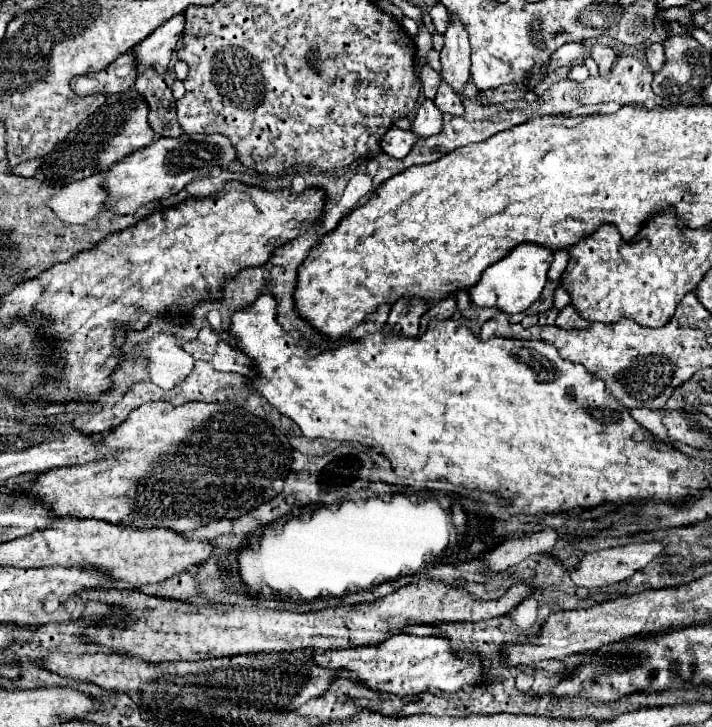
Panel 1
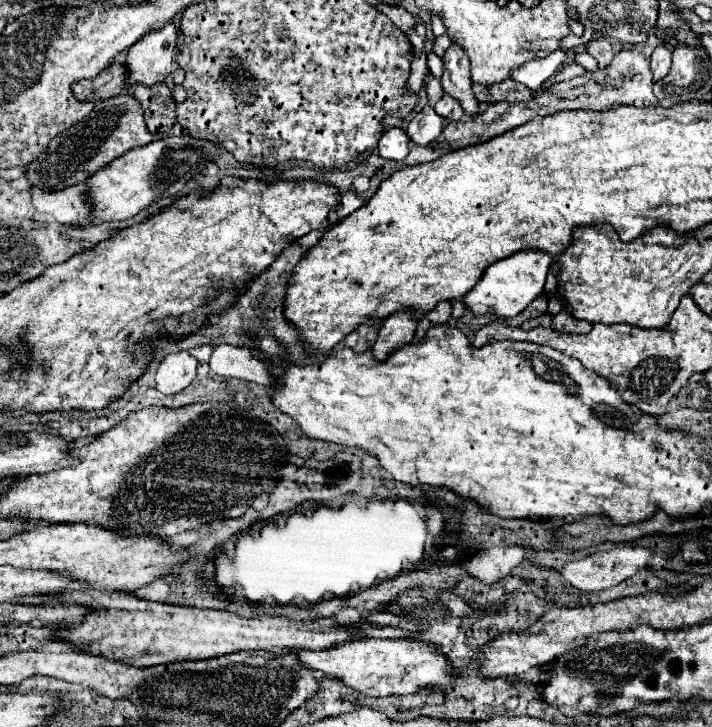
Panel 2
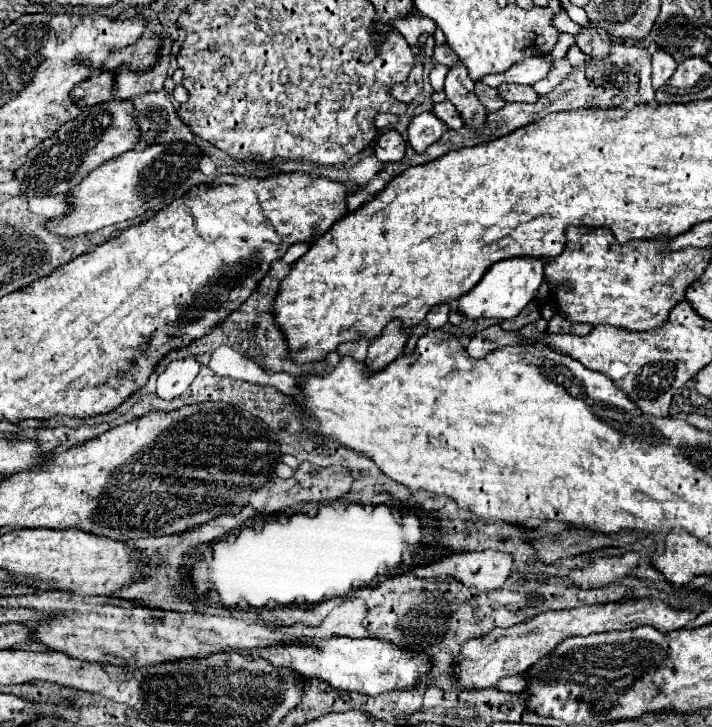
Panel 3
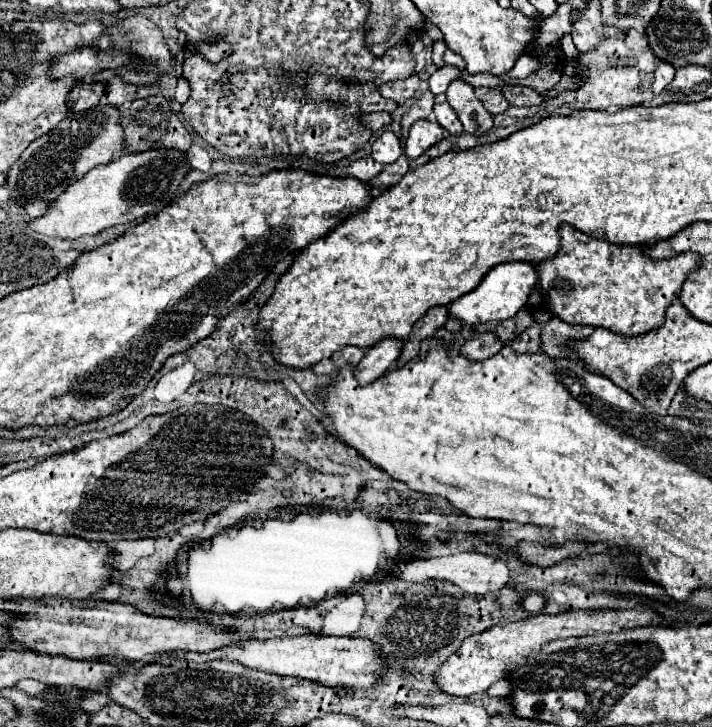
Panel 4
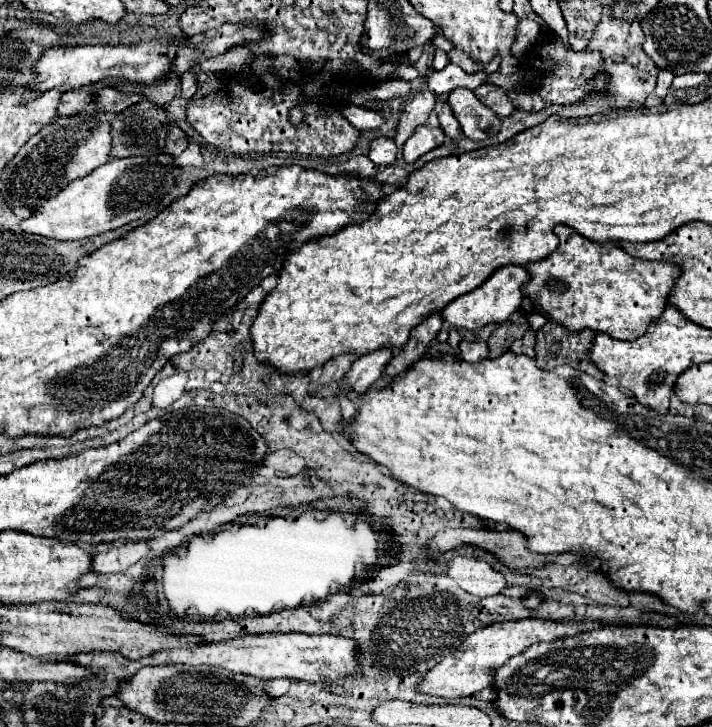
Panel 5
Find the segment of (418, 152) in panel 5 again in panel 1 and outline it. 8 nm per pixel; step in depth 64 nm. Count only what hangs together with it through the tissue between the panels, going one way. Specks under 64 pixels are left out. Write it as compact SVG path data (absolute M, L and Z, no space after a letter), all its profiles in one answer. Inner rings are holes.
M426 98L418 108L418 114L412 122L412 132L420 138L428 138L442 130L442 112L436 108L434 100Z

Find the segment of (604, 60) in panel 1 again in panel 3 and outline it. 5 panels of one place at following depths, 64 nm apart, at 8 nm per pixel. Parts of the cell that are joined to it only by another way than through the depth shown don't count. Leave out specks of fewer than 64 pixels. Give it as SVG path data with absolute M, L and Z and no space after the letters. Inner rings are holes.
M584 26L584 30L576 36L576 44L582 52L586 52L592 58L604 60L610 54L610 36L604 34L604 30L596 30L590 26Z

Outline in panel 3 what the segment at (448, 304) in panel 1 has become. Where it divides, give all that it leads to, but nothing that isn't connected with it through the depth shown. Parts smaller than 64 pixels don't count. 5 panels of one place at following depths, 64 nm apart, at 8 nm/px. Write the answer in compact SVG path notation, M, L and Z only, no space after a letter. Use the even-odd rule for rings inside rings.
M440 304L440 306L434 306L428 316L426 316L426 322L430 328L442 328L446 322L448 322L448 314L450 314L450 306L448 304Z

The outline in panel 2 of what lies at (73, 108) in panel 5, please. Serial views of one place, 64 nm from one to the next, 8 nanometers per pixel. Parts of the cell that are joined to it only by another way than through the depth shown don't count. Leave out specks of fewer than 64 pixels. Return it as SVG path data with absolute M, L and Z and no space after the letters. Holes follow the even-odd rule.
M114 62L106 70L102 70L96 78L74 82L72 92L80 102L108 100L126 90L126 80L128 80L126 66Z

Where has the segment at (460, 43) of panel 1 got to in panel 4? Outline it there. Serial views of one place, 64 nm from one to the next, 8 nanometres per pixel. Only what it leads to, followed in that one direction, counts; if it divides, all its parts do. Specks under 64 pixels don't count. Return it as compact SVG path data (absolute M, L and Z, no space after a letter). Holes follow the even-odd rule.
M452 80L446 90L446 98L448 104L456 110L466 132L484 134L492 128L492 114L474 96L474 88L466 80Z

